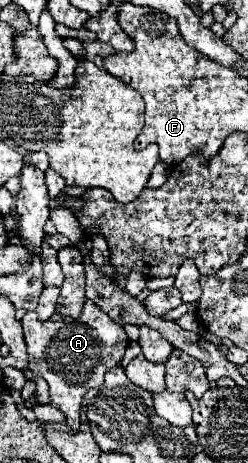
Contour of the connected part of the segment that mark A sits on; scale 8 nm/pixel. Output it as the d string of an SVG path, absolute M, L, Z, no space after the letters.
M90 299L84 303L80 319L62 317L54 313L50 319L40 321L34 311L22 317L24 339L28 345L28 367L36 377L46 379L50 387L50 405L66 415L66 423L72 429L80 427L80 403L88 389L96 389L104 383L106 371L120 365L128 335L124 327L114 323L96 303Z

